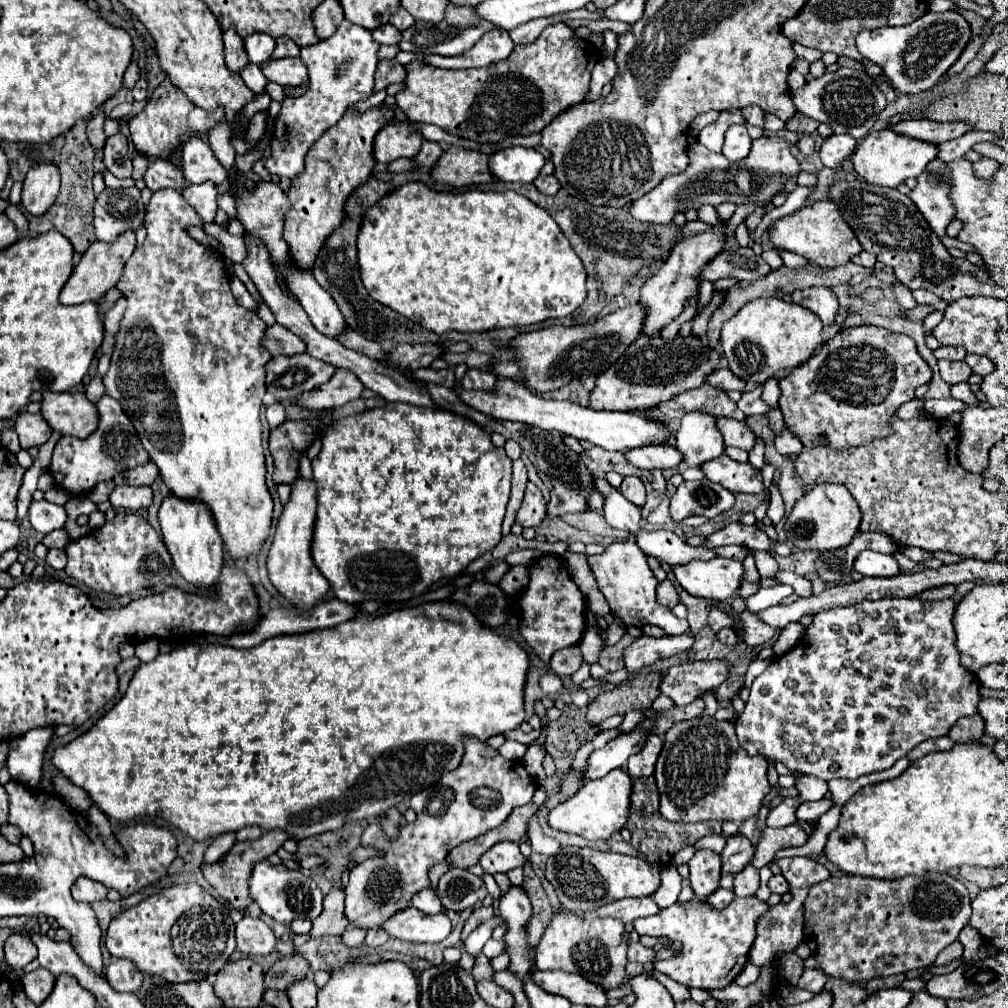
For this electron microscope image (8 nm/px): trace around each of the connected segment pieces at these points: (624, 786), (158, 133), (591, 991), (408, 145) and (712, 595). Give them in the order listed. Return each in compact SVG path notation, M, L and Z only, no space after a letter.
M614 769L602 779L590 781L576 793L574 797L566 799L564 803L556 805L548 813L548 825L556 831L574 833L580 837L586 837L588 841L604 841L614 831L620 831L626 825L628 819L628 807L630 807L630 777L626 771Z
M164 79L156 87L156 91L152 93L152 97L148 99L146 107L138 115L134 115L130 119L132 143L134 143L136 151L144 153L146 157L166 159L166 157L170 157L180 147L180 143L182 143L184 137L206 133L216 123L220 123L222 119L224 119L224 109L222 107L218 107L214 113L204 113L192 101L188 101L188 97L184 97L184 93L180 93L172 83L168 83Z
M532 971L532 981L540 985L546 993L566 997L572 1003L580 1005L592 1005L592 1007L604 1007L606 1005L606 993L598 985L592 985L590 981L584 981L584 977L566 973L566 971Z
M384 125L376 137L374 137L374 147L372 155L378 163L392 163L400 157L414 157L420 151L422 145L422 135L410 125Z
M714 557L710 561L696 559L684 565L672 565L672 571L690 595L712 601L728 601L740 587L744 567L740 561Z

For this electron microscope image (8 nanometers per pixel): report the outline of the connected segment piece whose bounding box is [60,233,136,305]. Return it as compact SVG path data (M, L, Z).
M122 233L122 237L114 241L114 245L106 245L102 241L94 241L90 245L88 253L84 253L80 263L74 267L68 283L62 287L60 301L64 305L78 305L78 303L84 303L84 301L98 303L104 297L104 293L108 289L112 289L120 281L124 265L130 259L134 247L136 247L136 235L134 233Z

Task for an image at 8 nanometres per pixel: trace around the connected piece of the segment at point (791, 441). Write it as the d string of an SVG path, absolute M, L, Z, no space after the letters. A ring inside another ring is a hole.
M784 429L780 435L776 435L774 445L776 445L776 451L780 455L790 455L790 453L800 453L802 451L800 439L796 435L792 435L788 429Z

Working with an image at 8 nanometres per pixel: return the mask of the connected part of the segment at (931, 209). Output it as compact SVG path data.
M936 157L918 177L916 189L910 191L912 201L940 239L946 237L946 227L956 215L950 199L950 175L952 171L948 169L948 163Z

